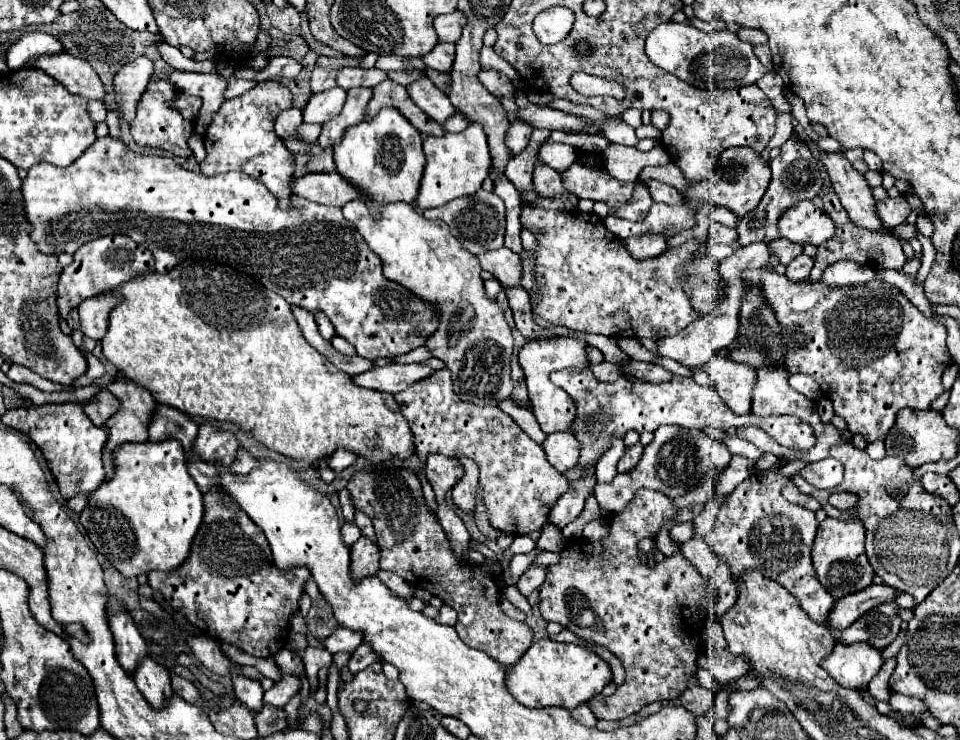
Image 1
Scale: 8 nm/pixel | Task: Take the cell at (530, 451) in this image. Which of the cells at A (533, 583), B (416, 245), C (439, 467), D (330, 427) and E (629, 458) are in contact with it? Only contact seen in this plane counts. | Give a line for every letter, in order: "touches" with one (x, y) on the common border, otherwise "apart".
A: apart
B: touches (459, 397)
C: touches (439, 454)
D: touches (406, 419)
E: apart

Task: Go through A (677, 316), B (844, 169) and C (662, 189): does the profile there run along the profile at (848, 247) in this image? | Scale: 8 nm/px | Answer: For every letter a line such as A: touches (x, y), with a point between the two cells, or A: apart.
A: apart
B: touches (854, 222)
C: apart

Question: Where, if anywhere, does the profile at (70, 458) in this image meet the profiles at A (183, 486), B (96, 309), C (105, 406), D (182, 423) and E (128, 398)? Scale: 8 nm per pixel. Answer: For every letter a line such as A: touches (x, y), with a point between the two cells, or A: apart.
A: touches (97, 487)
B: apart
C: touches (89, 418)
D: apart
E: touches (102, 453)

